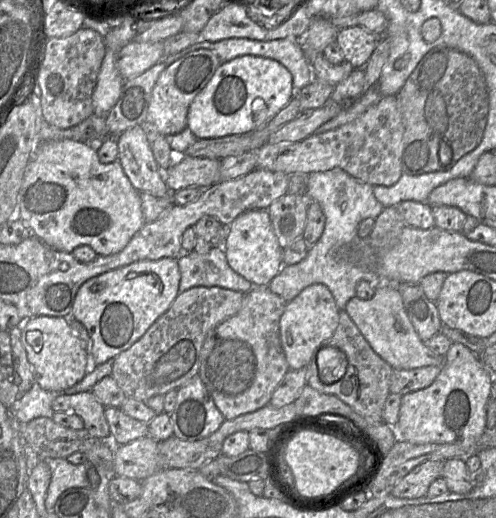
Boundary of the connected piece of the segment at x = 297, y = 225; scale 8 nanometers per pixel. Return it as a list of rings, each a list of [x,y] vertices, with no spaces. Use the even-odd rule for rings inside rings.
[[[286,194],[275,200],[267,209],[282,249],[303,236],[309,200],[306,194]]]

